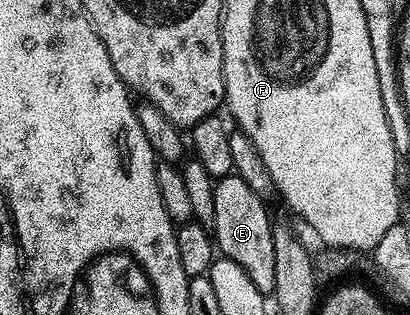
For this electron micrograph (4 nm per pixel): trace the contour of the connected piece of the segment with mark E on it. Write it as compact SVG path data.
M236 173L225 175L223 178L216 180L213 184L215 189L215 217L211 224L212 234L215 236L215 247L224 258L235 261L247 272L247 277L251 277L251 282L255 284L255 289L262 293L272 293L275 289L275 241L273 240L273 223L269 219L269 211L265 208L266 200L257 195L239 177Z

